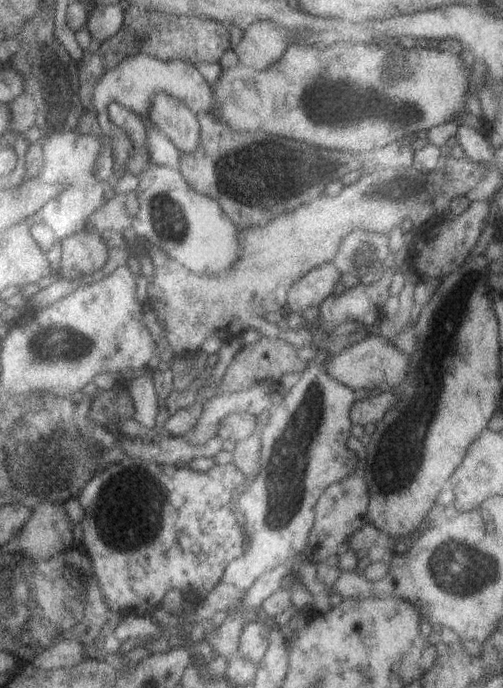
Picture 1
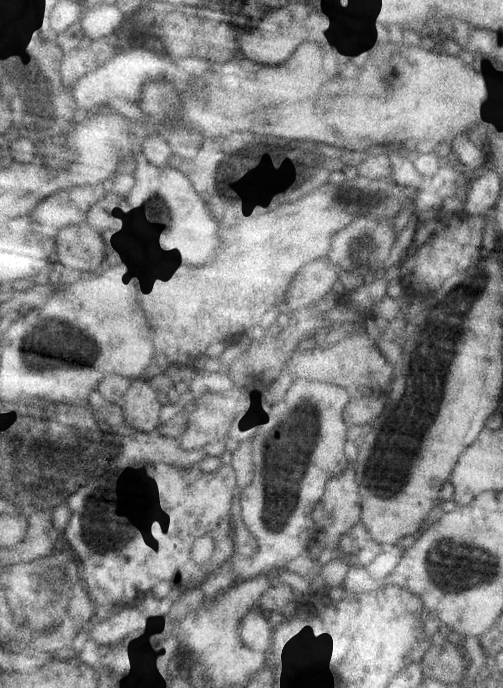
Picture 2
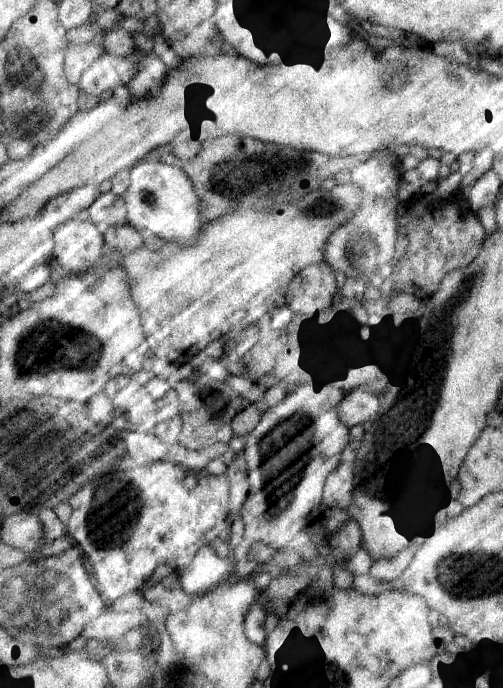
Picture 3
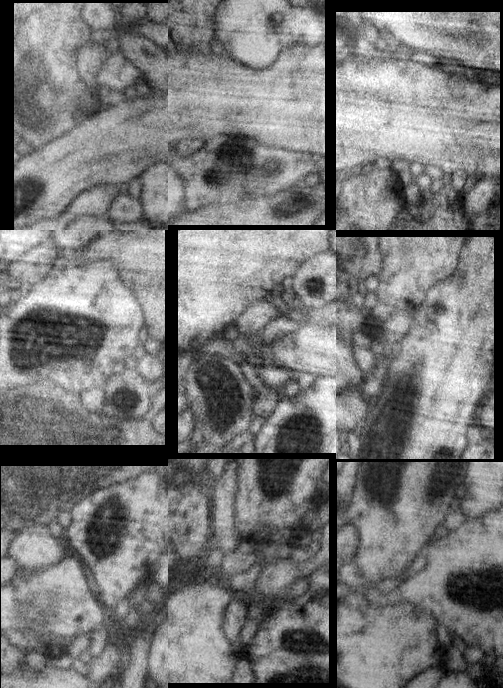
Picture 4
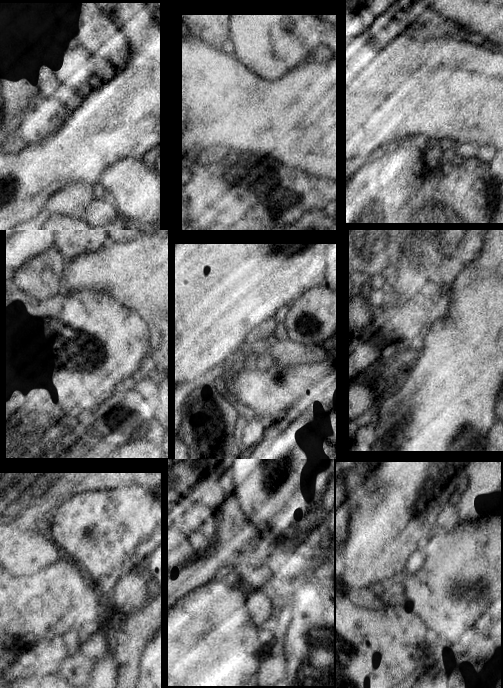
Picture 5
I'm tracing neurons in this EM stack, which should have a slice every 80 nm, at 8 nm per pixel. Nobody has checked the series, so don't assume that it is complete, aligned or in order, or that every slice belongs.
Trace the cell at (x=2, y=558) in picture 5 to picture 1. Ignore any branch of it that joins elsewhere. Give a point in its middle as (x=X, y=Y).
(x=5, y=524)

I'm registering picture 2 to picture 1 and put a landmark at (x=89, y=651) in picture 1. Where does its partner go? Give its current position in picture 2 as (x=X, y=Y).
(x=74, y=653)

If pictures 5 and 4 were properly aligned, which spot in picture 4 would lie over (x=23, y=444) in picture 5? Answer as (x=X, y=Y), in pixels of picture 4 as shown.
(x=20, y=435)

